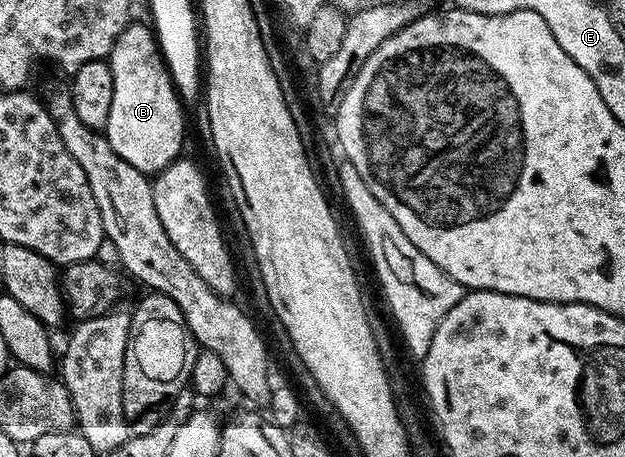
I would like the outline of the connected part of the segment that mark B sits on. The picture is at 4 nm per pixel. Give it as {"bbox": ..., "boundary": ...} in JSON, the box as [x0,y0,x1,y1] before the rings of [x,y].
{"bbox":[104,22,187,174],"boundary":[[[131,22],[126,26],[108,54],[115,95],[111,97],[111,118],[107,118],[104,135],[124,162],[146,174],[156,174],[182,155],[187,112],[161,55],[154,29],[145,24]]]}

